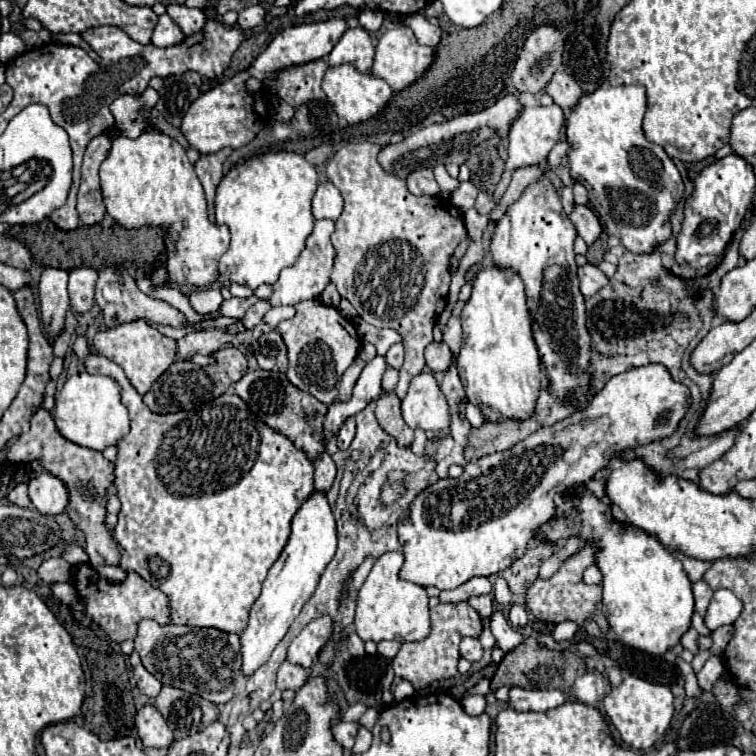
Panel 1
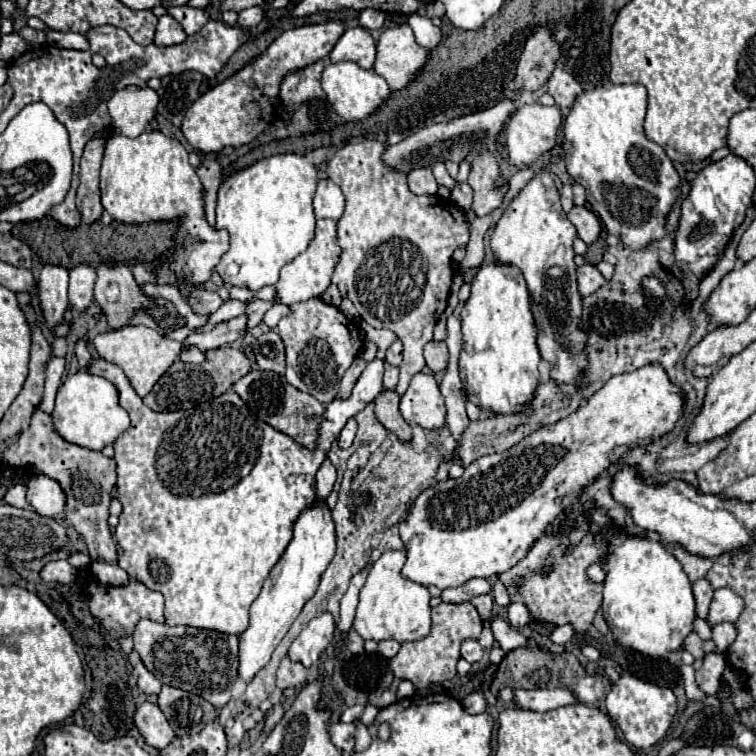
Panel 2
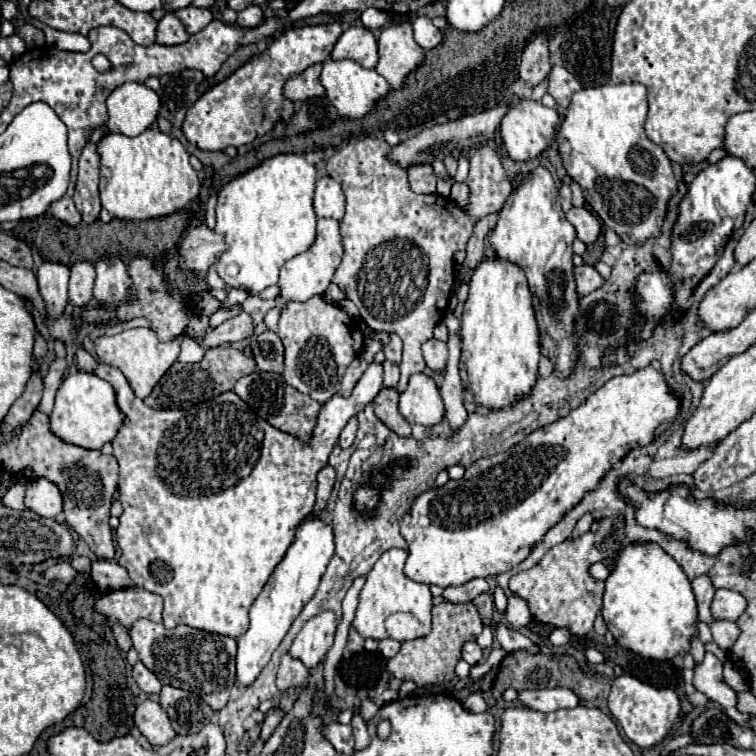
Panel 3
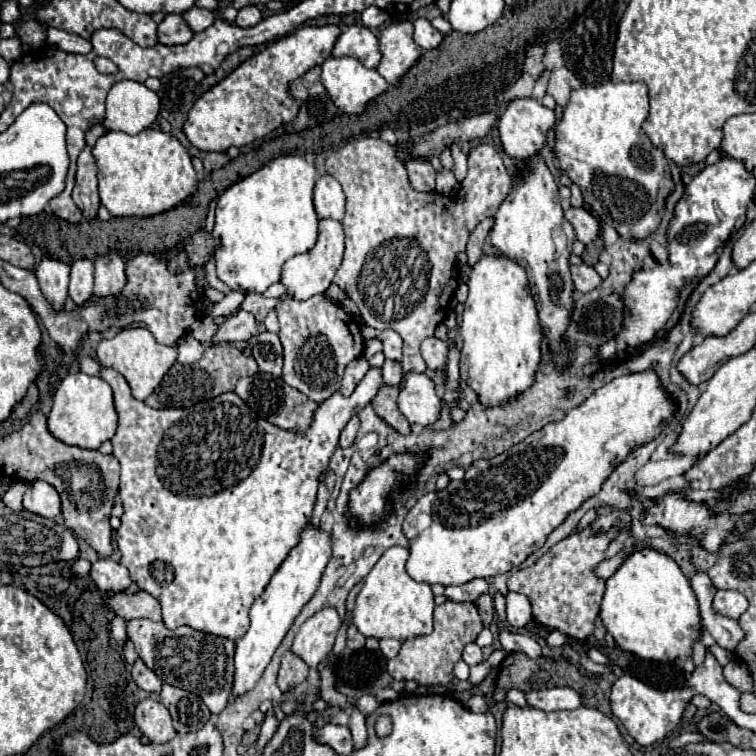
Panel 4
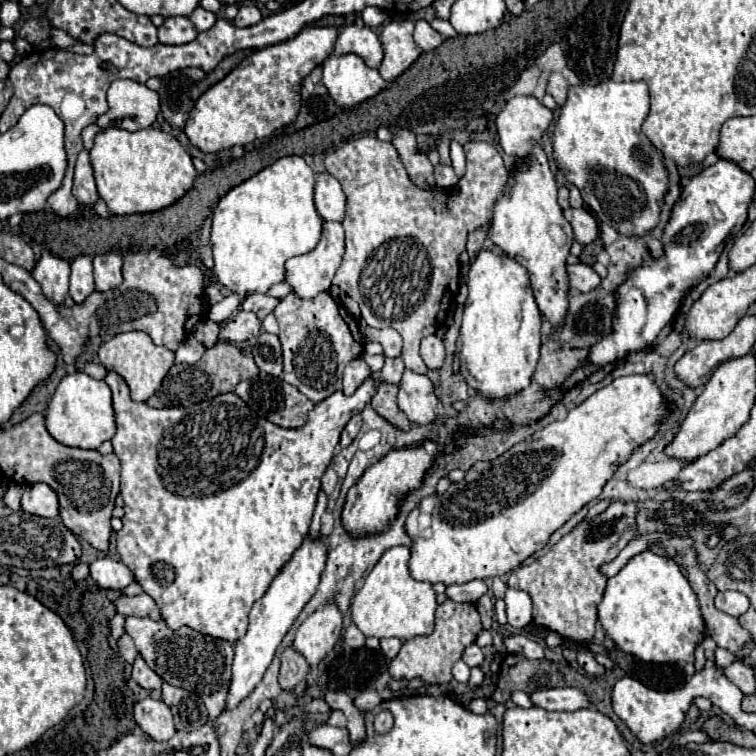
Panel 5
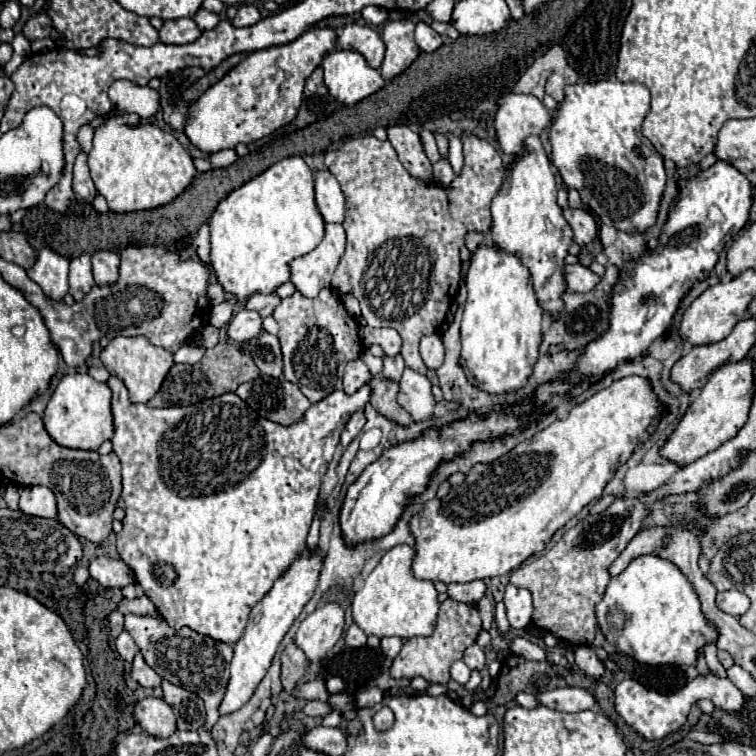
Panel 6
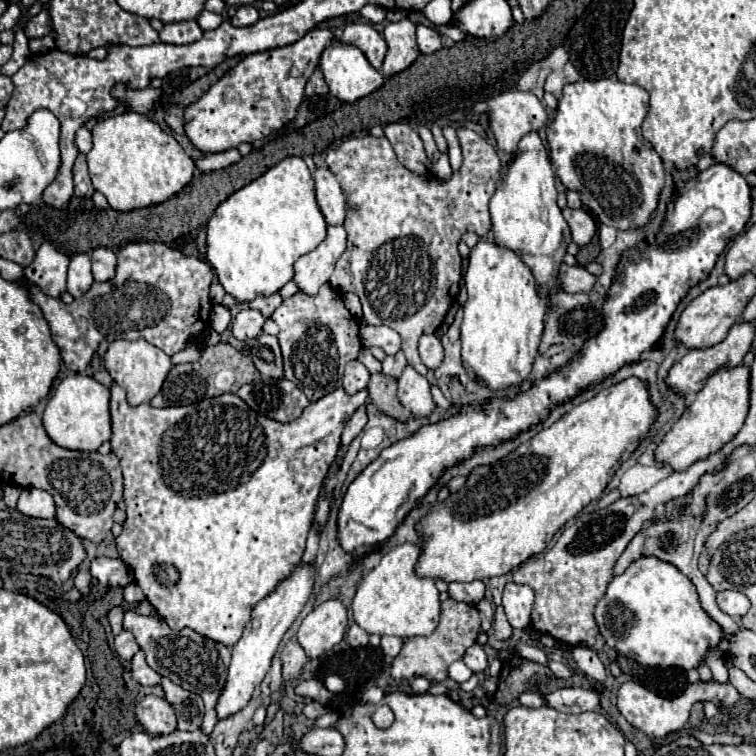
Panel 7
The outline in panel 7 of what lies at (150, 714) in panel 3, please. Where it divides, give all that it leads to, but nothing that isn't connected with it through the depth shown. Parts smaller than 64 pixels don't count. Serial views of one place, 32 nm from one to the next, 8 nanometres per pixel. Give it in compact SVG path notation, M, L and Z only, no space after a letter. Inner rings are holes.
M154 694L142 698L136 704L136 718L148 734L168 736L176 730L174 708L164 698L158 698Z

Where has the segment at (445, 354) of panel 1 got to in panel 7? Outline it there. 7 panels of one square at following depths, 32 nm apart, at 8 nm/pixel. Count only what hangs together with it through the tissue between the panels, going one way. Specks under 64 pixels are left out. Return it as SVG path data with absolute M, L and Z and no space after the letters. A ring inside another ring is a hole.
M424 334L420 338L420 358L430 370L434 370L442 364L444 348L442 348L440 338L436 334Z

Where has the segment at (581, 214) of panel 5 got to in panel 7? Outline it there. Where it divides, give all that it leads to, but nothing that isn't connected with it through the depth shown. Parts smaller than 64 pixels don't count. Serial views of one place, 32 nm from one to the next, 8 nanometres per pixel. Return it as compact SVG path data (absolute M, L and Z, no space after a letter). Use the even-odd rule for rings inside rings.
M564 208L562 210L566 222L570 224L572 230L572 240L578 246L584 246L592 240L592 236L596 234L596 222L592 224L592 216L586 210L572 210L572 208Z

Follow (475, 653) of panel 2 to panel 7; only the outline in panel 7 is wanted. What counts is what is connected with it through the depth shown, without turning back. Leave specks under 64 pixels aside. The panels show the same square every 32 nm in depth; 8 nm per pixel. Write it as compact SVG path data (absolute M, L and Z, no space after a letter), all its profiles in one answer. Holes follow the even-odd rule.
M472 644L466 654L464 654L464 664L472 670L472 672L484 672L488 668L488 662L486 662L486 654L484 654L484 648L480 644Z

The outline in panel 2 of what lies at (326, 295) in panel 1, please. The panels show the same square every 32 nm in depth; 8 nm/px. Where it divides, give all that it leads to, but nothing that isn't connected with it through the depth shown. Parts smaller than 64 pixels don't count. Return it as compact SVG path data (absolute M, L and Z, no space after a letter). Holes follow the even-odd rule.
M330 284L320 298L322 298L326 304L330 304L330 306L338 306L338 304L342 302L342 296L340 296L340 292L338 292L338 288L336 288L334 284Z

